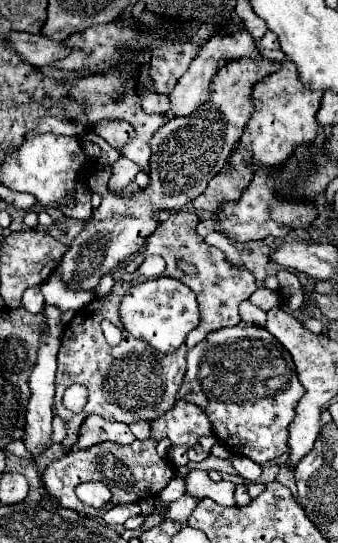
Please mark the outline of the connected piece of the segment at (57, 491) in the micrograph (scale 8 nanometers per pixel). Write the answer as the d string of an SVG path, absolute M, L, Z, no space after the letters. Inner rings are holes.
M135 440L131 444L103 442L103 444L95 444L93 448L85 448L85 450L79 450L79 448L77 450L69 450L59 460L55 460L55 462L51 462L47 466L45 474L41 476L43 478L43 488L47 490L47 494L53 500L59 502L59 506L71 508L75 512L89 514L89 516L103 516L113 506L127 504L127 502L139 502L143 498L153 498L173 478L171 462L167 458L159 458L155 446L157 446L155 440ZM81 482L105 482L107 488L113 494L111 502L105 508L101 508L101 510L85 506L75 496L75 486L81 484Z

